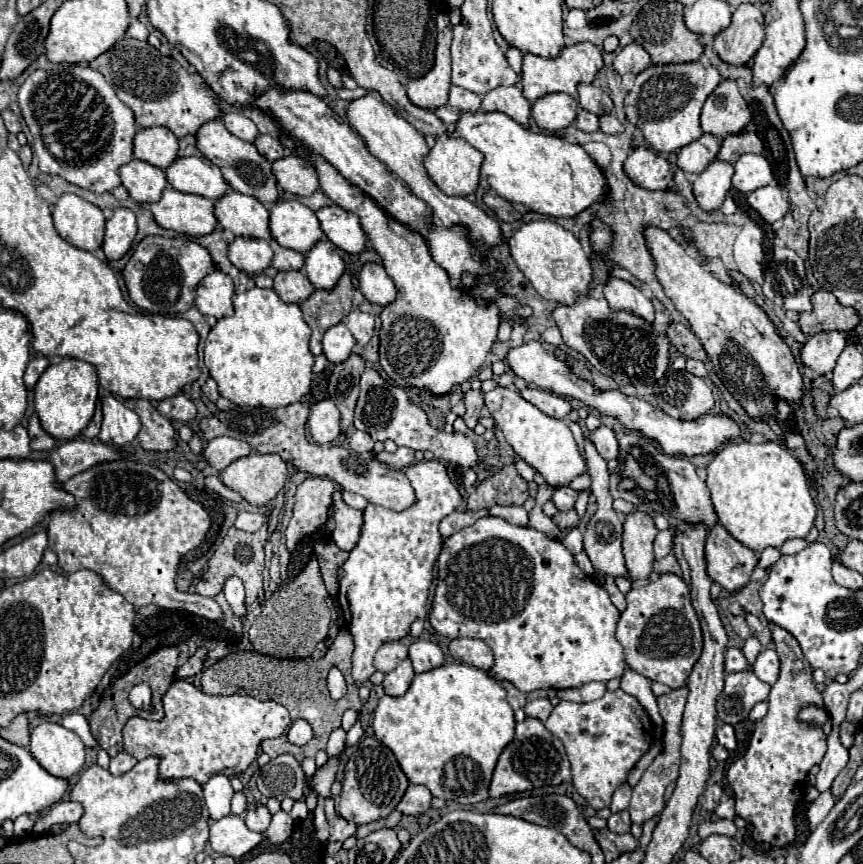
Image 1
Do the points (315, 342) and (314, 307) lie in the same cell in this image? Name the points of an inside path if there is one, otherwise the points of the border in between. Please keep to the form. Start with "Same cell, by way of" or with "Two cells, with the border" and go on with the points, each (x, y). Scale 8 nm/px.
Same cell, by way of (314, 325)

